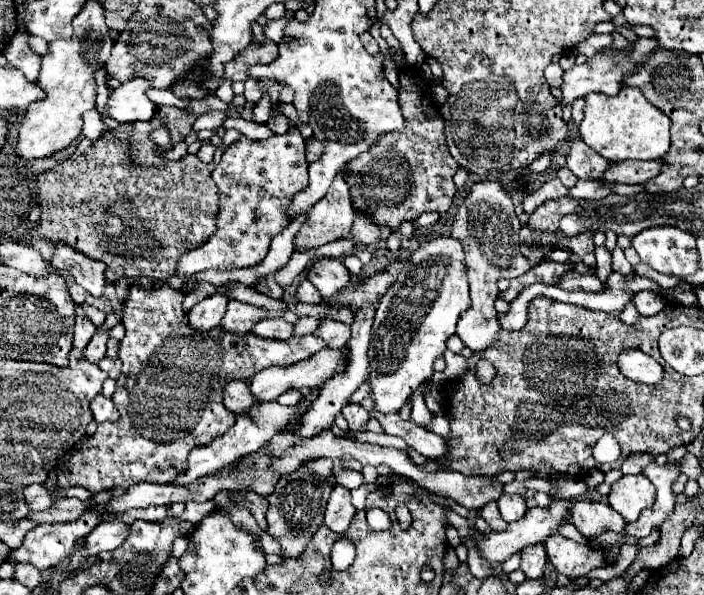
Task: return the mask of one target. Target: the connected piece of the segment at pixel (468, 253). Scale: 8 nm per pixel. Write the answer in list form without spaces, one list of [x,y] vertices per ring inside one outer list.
[[[495,180],[475,182],[459,206],[451,226],[451,236],[463,244],[471,284],[471,308],[459,316],[457,334],[471,350],[489,348],[495,344],[495,338],[501,330],[497,322],[497,310],[493,308],[493,302],[499,296],[495,282],[501,278],[513,278],[513,274],[525,274],[531,268],[527,258],[519,252],[519,230],[521,222],[515,216],[513,200],[503,184]]]

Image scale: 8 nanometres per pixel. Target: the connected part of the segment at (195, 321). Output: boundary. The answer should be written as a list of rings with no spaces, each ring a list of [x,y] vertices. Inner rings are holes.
[[[215,292],[203,302],[195,304],[189,310],[189,326],[195,330],[203,330],[203,332],[219,326],[223,312],[227,312],[227,300],[229,300],[227,294]]]

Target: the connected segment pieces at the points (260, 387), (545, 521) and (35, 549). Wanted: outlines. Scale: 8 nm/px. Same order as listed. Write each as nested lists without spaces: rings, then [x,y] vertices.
[[[323,348],[315,356],[311,356],[307,360],[301,360],[299,364],[291,364],[291,366],[285,366],[285,368],[277,368],[277,366],[265,368],[263,372],[259,372],[251,380],[247,380],[247,386],[253,392],[253,396],[261,402],[277,400],[279,394],[283,394],[287,390],[293,390],[293,388],[299,388],[299,390],[303,390],[303,388],[321,388],[331,376],[339,374],[339,368],[343,368],[343,352],[345,350],[347,348],[341,348],[341,350]]]
[[[553,500],[553,504],[551,504],[551,508],[549,510],[543,510],[543,508],[531,508],[521,520],[517,520],[517,522],[511,522],[509,526],[507,526],[507,530],[503,530],[503,532],[489,532],[489,534],[479,534],[479,532],[475,532],[471,526],[469,526],[469,522],[465,520],[465,518],[461,518],[455,510],[449,510],[449,522],[451,522],[451,526],[455,526],[457,528],[457,532],[459,532],[459,536],[461,536],[461,540],[465,542],[467,538],[471,538],[473,540],[473,544],[477,546],[477,550],[479,550],[479,554],[487,560],[487,562],[505,562],[505,560],[509,560],[515,552],[519,552],[521,548],[525,548],[525,546],[531,546],[531,544],[537,544],[537,542],[545,542],[553,532],[557,532],[559,530],[559,526],[561,524],[565,524],[567,522],[567,516],[569,516],[569,500]]]
[[[91,510],[85,512],[79,520],[75,522],[67,522],[67,524],[39,524],[35,526],[31,532],[27,532],[21,548],[11,552],[11,560],[13,562],[27,562],[31,566],[35,566],[37,570],[47,570],[47,568],[55,568],[57,564],[61,564],[65,558],[71,556],[75,544],[79,538],[85,538],[87,532],[91,532],[97,524],[101,522],[101,514],[99,510]]]

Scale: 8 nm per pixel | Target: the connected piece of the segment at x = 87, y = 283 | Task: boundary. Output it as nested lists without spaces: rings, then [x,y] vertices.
[[[51,242],[57,254],[51,258],[55,270],[67,270],[79,286],[83,286],[91,296],[101,296],[105,288],[105,264],[99,260],[91,260],[79,252],[75,252],[69,244]]]

